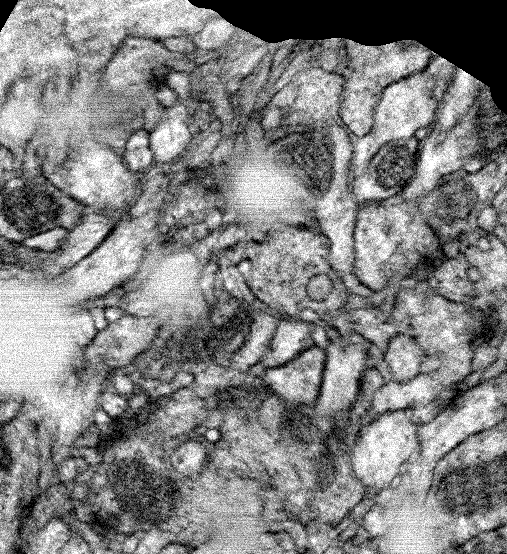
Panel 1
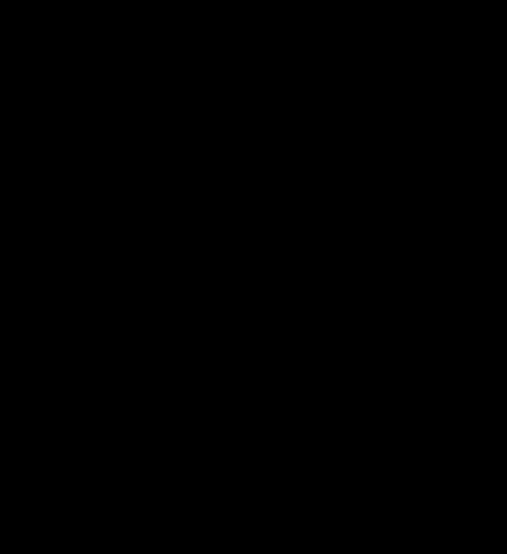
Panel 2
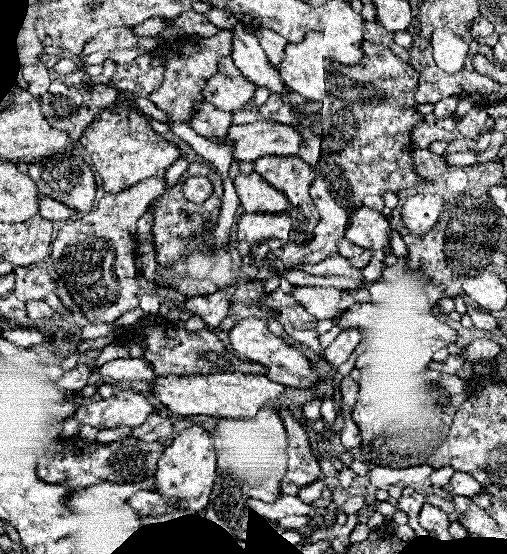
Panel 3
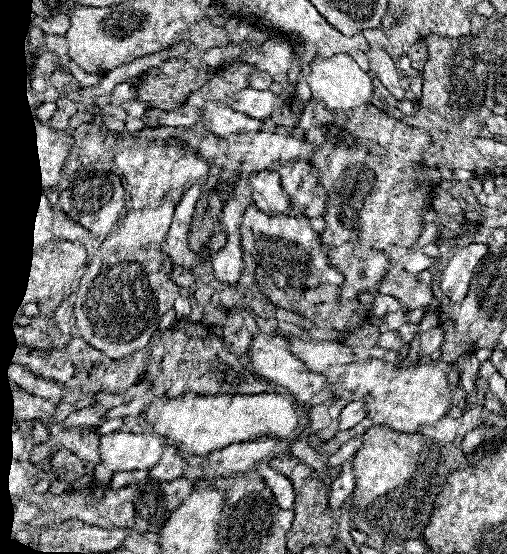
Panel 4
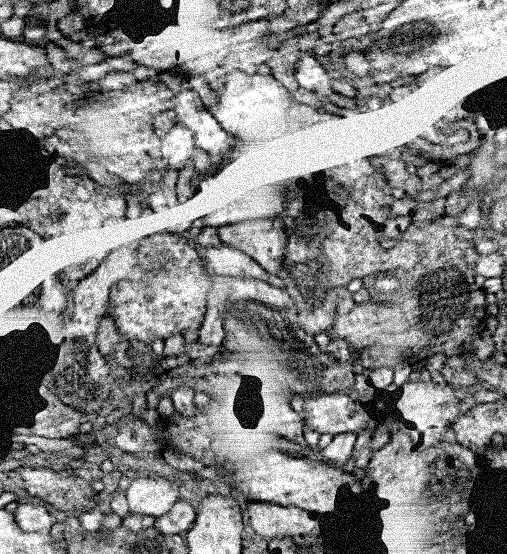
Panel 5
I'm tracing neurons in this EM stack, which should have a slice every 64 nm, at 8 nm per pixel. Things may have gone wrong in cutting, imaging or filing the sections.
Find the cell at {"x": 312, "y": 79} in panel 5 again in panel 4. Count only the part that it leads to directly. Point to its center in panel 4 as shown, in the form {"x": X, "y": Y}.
{"x": 380, "y": 62}

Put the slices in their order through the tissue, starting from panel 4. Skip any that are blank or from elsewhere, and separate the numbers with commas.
4, 3, 1, 5

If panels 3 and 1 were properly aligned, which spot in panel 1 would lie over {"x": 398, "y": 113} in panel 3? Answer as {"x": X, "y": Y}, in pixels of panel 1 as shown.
{"x": 308, "y": 487}

